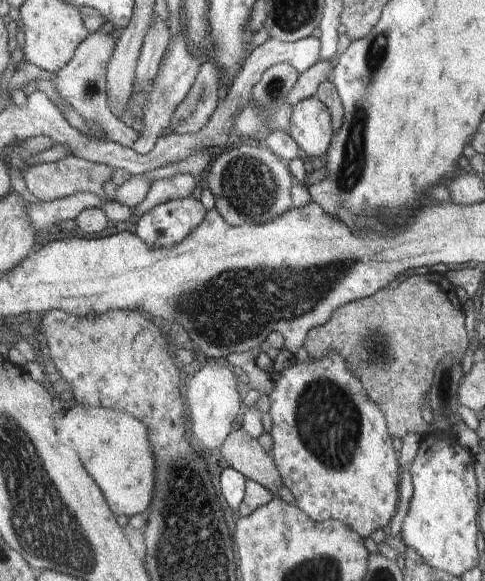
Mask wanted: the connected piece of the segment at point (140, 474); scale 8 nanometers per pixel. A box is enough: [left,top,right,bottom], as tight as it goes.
[57,404,157,518]

